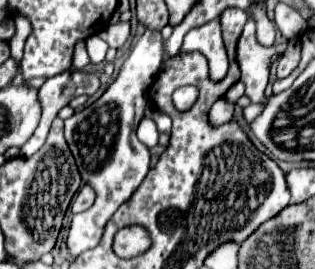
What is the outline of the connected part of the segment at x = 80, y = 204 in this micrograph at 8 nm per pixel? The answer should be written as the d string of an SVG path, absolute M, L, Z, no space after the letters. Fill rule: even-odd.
M84 184L84 186L78 190L76 198L74 198L72 212L74 212L74 214L76 214L76 212L84 212L84 210L88 210L92 204L94 204L94 190L92 190L88 184Z

